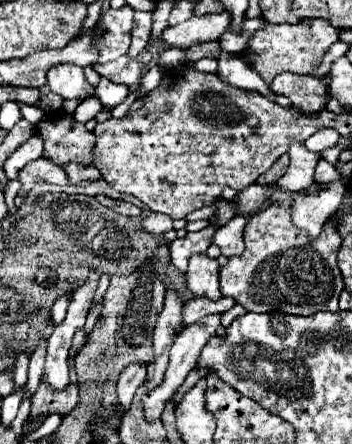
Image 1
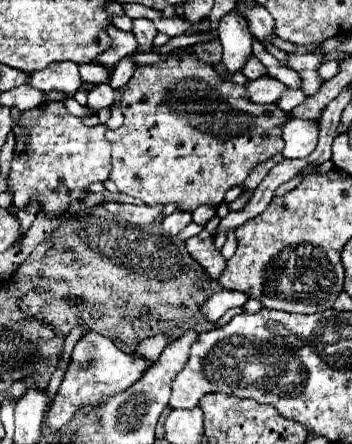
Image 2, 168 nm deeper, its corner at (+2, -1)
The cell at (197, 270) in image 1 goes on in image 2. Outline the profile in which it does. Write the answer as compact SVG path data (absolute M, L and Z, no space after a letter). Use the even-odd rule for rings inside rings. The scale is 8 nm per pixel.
M200 231L198 235L190 237L186 241L188 253L192 253L192 259L196 259L210 279L218 279L226 267L224 257L214 249L214 237L208 231Z

